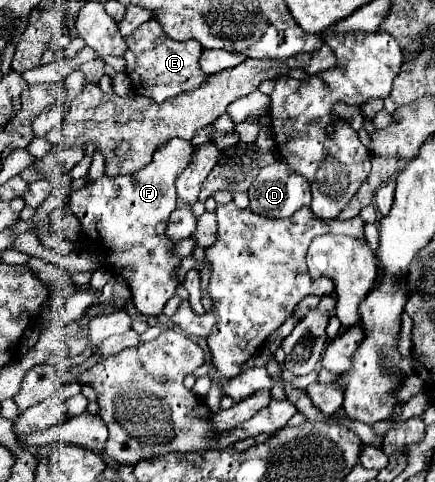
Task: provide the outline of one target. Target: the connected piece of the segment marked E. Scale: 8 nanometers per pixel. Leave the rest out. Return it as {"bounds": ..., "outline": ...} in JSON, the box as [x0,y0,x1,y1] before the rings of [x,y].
{"bounds":[125,19,207,103],"outline":[[[153,19],[127,37],[125,71],[137,93],[151,97],[157,103],[163,103],[183,91],[197,89],[205,81],[207,75],[199,67],[201,51],[203,47],[197,45],[197,41],[173,41],[165,31],[161,31],[161,25]]]}

